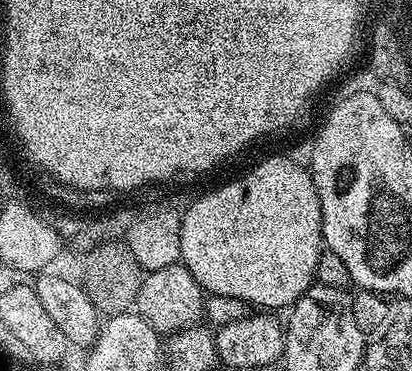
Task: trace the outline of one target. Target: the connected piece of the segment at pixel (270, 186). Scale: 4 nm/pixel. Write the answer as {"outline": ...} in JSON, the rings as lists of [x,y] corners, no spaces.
{"outline":[[[266,164],[264,170],[253,172],[246,180],[242,180],[241,186],[225,188],[224,194],[212,196],[205,193],[201,200],[194,200],[188,210],[182,212],[182,233],[180,234],[181,264],[189,270],[192,278],[201,286],[203,293],[215,296],[216,294],[228,294],[240,298],[247,306],[257,306],[262,310],[278,310],[274,308],[289,309],[295,302],[310,289],[315,283],[314,271],[320,262],[320,254],[324,250],[322,238],[322,211],[320,210],[320,198],[307,169],[300,169],[294,164]]]}

